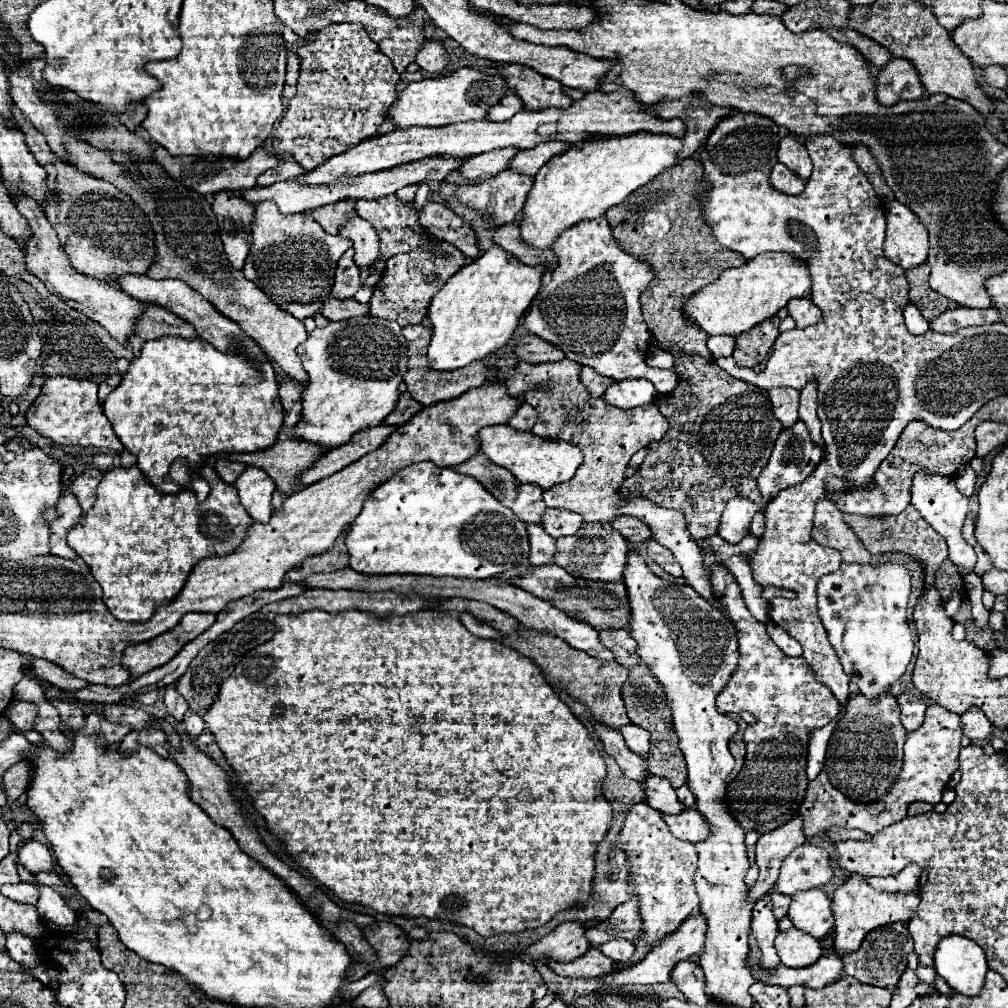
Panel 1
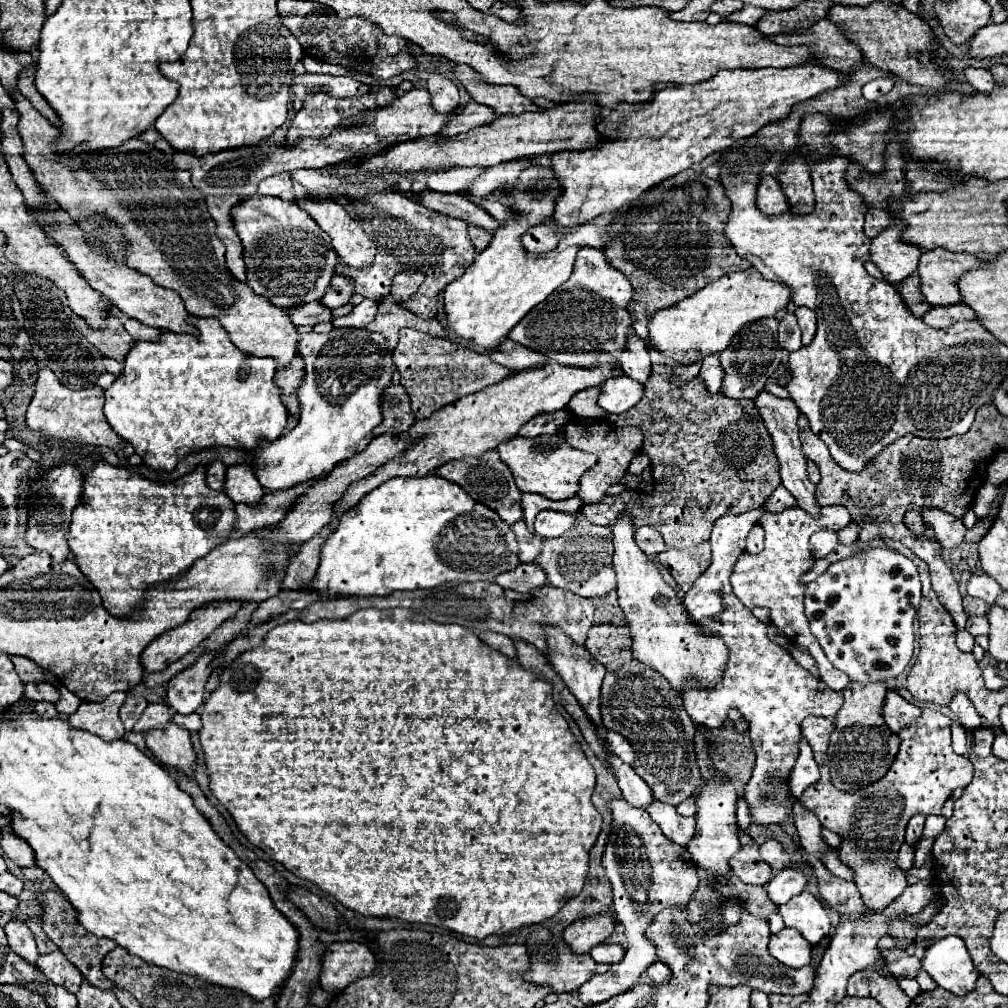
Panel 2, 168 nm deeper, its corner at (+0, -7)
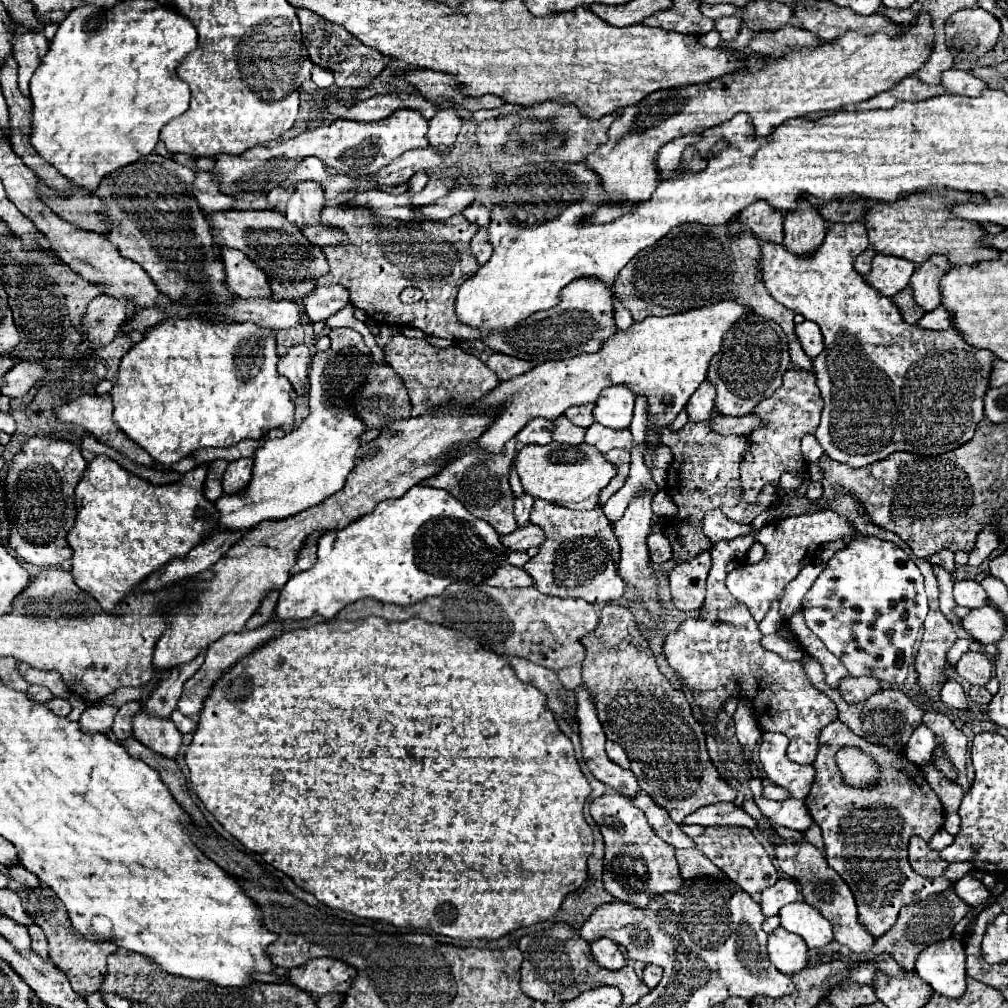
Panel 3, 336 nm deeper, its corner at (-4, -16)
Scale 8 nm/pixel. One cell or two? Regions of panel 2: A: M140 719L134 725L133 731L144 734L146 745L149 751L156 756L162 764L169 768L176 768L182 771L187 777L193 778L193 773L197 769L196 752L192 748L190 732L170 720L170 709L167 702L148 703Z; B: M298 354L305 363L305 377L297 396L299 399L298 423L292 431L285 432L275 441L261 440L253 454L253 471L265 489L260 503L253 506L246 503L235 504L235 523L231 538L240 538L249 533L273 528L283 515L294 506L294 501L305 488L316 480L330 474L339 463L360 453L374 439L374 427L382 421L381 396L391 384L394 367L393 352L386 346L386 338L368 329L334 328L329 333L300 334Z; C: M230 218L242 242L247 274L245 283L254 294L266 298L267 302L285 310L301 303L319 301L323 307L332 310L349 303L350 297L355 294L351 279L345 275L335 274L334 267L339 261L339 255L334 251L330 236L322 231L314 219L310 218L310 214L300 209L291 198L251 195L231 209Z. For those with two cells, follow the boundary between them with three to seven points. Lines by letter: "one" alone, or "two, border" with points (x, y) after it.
A: two, border (170, 721), (162, 727), (151, 728), (142, 733)
B: two, border (315, 480), (294, 485), (289, 489), (265, 490)
C: two, border (334, 273), (326, 287), (319, 300)

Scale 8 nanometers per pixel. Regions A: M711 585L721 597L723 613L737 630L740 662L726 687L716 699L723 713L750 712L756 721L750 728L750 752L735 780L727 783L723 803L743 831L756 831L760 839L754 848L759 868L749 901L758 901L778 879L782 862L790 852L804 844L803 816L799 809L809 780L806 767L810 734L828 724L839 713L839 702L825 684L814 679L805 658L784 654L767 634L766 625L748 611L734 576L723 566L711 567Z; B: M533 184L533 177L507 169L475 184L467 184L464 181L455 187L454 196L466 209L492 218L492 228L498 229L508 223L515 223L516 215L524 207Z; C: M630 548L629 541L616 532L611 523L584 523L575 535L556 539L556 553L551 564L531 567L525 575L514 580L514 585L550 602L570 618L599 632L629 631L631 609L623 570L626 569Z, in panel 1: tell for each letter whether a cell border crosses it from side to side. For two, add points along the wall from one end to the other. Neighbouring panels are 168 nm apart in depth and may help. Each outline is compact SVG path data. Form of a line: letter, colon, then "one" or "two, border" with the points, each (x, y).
A: two, border (798, 814), (779, 827), (760, 835)
B: one
C: two, border (552, 563), (556, 563), (572, 575), (586, 579), (622, 581)

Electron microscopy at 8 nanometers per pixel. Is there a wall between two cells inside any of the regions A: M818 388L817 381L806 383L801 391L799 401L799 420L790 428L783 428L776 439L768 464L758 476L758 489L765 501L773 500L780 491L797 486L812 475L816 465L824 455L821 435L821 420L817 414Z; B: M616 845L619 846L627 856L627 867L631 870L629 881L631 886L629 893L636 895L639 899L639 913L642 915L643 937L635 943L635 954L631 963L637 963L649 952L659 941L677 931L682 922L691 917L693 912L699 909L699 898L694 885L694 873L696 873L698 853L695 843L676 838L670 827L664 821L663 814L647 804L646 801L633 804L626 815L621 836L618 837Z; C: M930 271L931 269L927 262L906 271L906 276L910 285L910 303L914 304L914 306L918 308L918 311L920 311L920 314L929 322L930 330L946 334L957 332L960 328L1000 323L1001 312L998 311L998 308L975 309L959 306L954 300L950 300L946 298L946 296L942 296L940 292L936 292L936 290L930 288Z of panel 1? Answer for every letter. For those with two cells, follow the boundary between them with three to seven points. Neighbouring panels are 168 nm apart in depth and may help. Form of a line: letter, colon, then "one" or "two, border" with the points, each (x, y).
A: two, border (799, 419), (806, 424), (810, 436), (822, 447)
B: one
C: two, border (959, 307), (946, 310), (929, 322)

